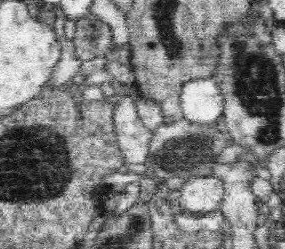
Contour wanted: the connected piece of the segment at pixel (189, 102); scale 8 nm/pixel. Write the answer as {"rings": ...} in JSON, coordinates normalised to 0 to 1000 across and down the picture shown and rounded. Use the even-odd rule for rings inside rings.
{"rings":[[[747,309],[642,337],[632,414],[646,478],[698,502],[747,502],[786,462],[789,390]]]}

